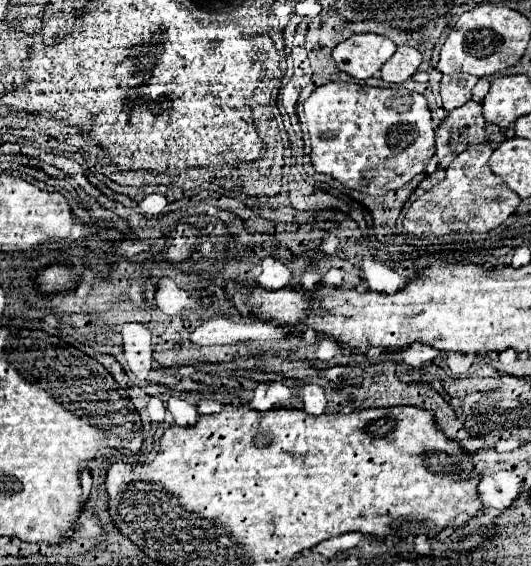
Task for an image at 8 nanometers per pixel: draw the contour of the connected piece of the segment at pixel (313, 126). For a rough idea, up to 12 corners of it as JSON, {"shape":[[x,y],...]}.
{"shape":[[329,82],[305,100],[311,164],[383,196],[425,170],[425,96]]}

